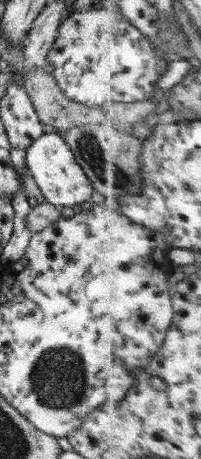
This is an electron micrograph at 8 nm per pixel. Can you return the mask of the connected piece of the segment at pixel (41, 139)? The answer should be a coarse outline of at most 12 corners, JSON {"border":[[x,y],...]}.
{"border":[[57,133],[25,149],[24,166],[49,204],[97,199]]}

